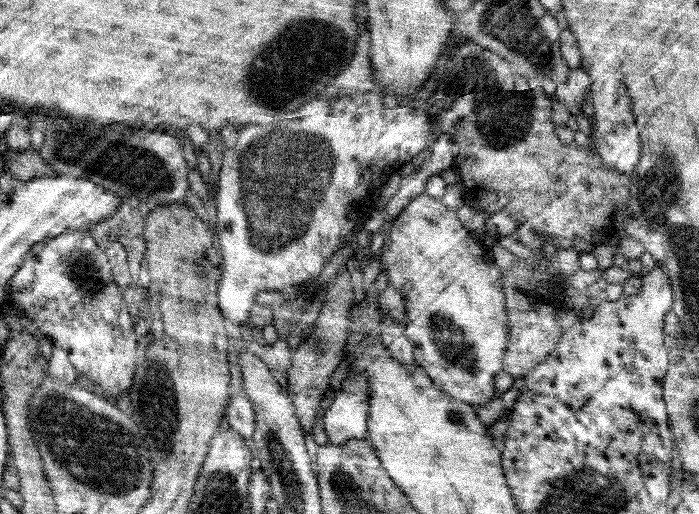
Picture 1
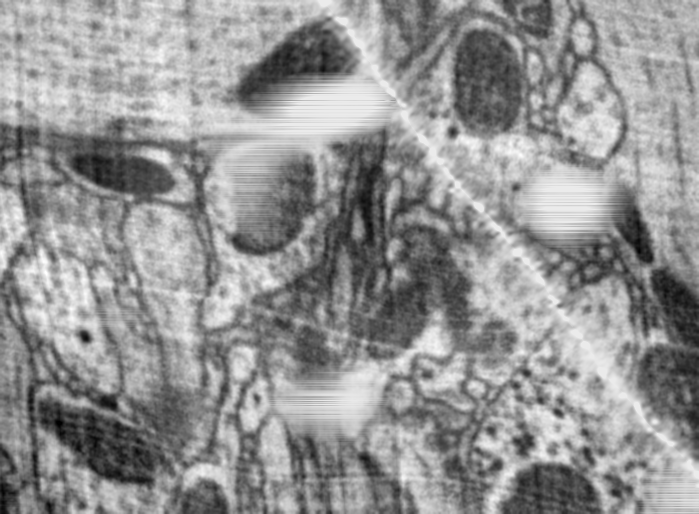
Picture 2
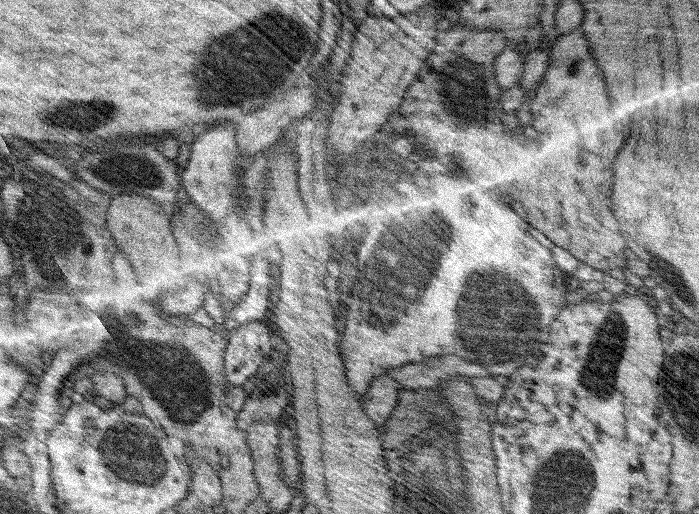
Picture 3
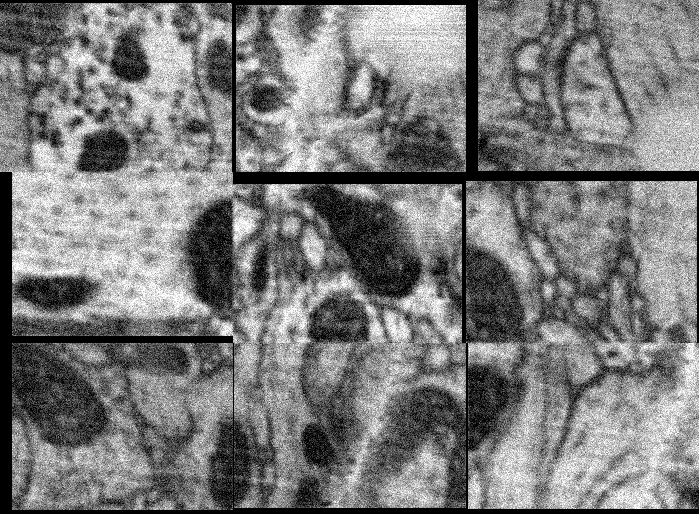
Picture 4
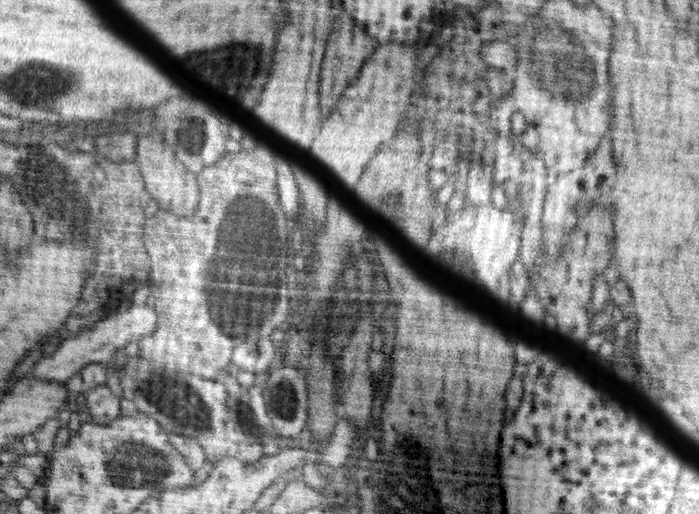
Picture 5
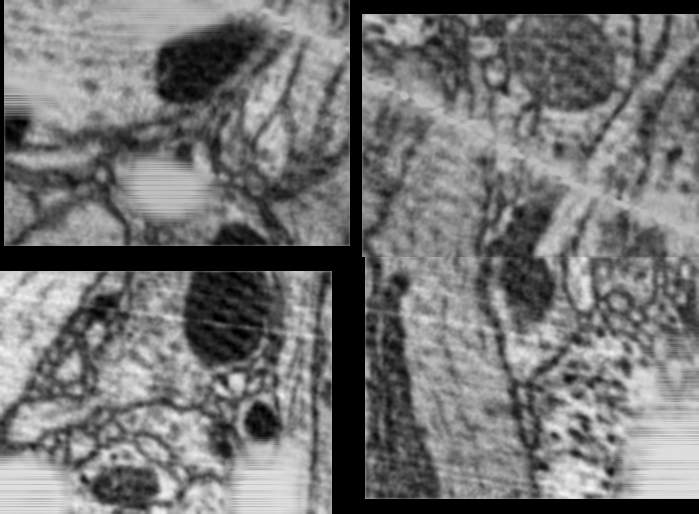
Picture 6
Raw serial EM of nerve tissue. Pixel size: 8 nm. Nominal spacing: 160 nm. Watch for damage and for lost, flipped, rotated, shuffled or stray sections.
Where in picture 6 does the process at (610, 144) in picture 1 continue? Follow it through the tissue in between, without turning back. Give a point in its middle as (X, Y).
(574, 50)

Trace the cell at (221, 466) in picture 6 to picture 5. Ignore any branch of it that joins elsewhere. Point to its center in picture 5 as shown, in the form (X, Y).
(226, 428)

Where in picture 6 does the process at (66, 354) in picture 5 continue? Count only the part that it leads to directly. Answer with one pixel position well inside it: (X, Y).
(71, 369)

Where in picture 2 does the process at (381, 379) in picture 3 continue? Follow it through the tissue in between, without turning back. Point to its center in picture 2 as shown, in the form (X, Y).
(400, 397)

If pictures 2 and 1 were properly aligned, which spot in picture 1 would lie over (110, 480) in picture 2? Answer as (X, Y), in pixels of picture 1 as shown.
(125, 494)

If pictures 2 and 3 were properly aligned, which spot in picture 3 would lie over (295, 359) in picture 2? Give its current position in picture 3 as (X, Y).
(290, 319)

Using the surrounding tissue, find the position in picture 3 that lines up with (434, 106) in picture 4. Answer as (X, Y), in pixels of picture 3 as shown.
(424, 441)

